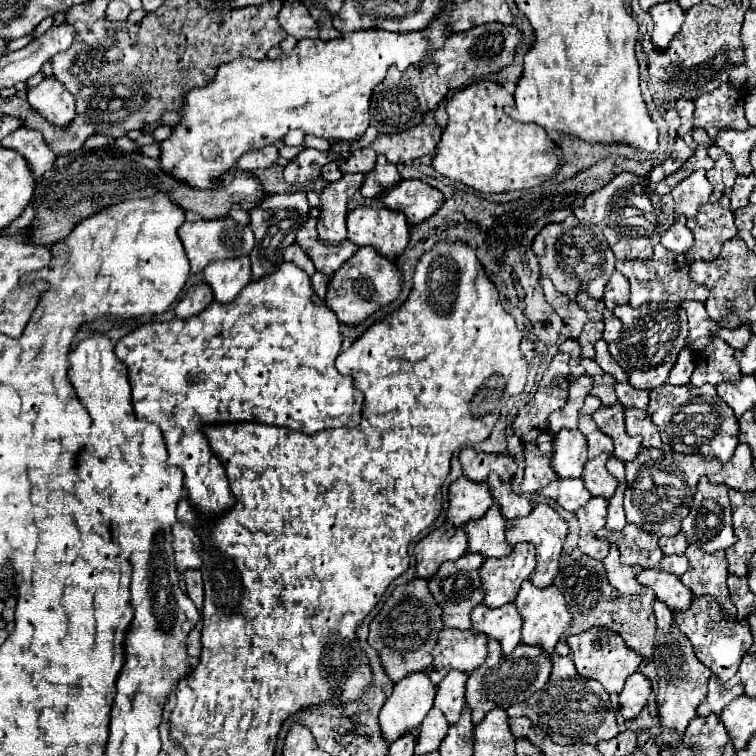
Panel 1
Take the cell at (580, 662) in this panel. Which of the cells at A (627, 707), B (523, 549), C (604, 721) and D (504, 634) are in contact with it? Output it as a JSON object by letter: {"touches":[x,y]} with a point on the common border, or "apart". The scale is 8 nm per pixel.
{"A":{"touches":[625,681]},"B":"apart","C":{"touches":[588,677]},"D":"apart"}

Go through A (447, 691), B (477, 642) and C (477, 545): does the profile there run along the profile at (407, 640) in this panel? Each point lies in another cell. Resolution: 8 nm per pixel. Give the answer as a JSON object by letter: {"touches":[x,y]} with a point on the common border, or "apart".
{"A":"apart","B":{"touches":[432,649]},"C":"apart"}

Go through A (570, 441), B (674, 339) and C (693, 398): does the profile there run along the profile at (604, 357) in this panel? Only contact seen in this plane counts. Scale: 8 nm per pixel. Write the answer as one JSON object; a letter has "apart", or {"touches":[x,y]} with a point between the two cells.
{"A":"apart","B":{"touches":[620,365]},"C":"apart"}

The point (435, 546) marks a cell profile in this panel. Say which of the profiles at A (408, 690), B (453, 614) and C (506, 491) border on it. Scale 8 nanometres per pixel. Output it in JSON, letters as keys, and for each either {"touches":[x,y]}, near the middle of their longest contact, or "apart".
{"A":"apart","B":{"touches":[446,561]},"C":"apart"}

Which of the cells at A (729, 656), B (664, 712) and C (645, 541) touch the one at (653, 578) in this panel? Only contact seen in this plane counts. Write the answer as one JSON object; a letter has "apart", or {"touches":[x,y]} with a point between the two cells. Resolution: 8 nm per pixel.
{"A":{"touches":[687,608]},"B":{"touches":[665,605]},"C":{"touches":[650,567]}}

